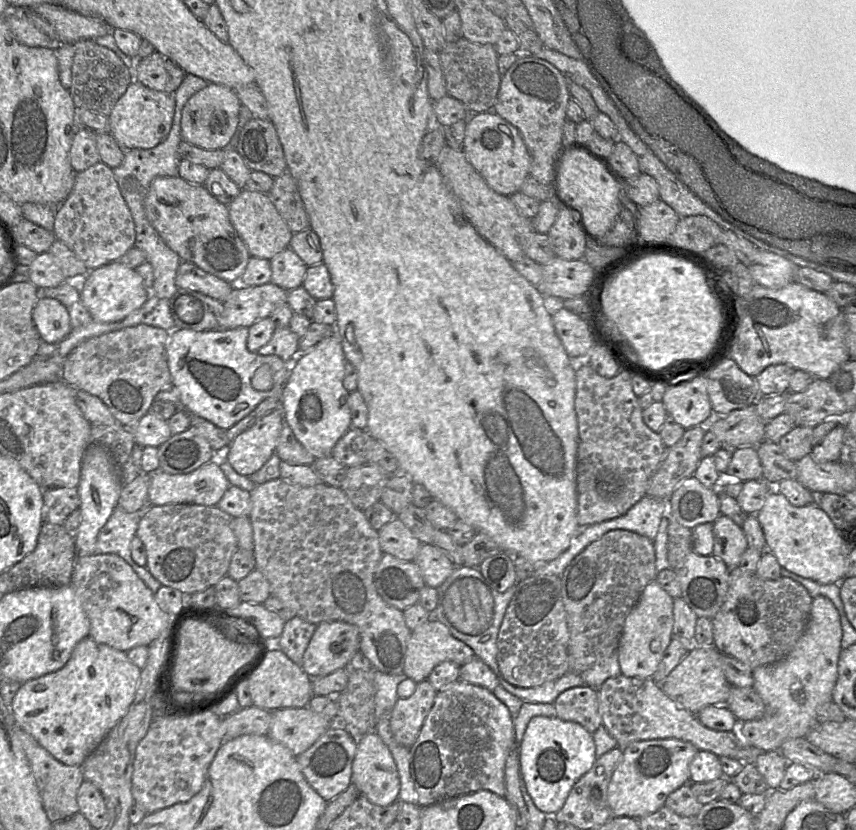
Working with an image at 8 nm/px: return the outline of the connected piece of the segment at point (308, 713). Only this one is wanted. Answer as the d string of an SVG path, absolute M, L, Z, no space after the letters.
M307 707L272 711L268 737L300 755L331 726L331 720Z

